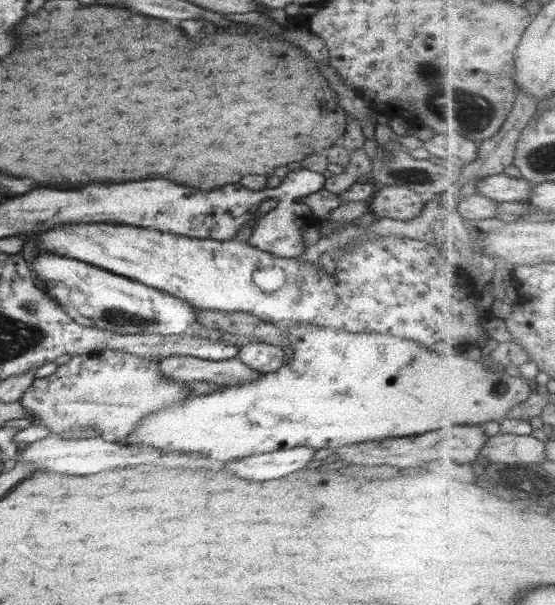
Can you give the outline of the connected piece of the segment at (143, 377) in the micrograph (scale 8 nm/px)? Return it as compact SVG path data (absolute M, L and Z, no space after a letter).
M105 348L96 353L74 355L67 363L57 367L55 373L50 376L35 378L31 387L21 395L19 402L27 410L27 418L31 423L48 427L51 434L58 436L69 430L97 430L101 438L123 439L135 430L135 426L145 414L191 398L193 395L189 393L187 384L189 383L177 383L161 375L159 360L151 361L147 357Z

